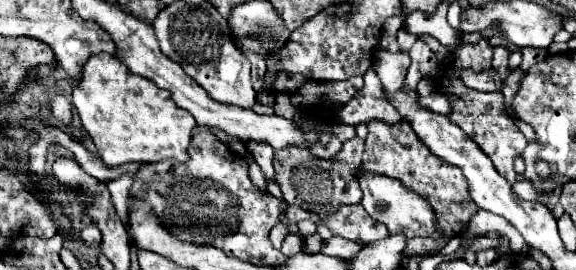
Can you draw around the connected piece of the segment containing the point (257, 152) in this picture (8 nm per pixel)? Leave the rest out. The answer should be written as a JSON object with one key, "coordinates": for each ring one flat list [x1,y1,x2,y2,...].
{"coordinates":[[248,145,248,149,252,151,256,163,260,165,264,177,274,179,274,169,272,169,272,155,274,155,274,151,268,149,266,145]]}

